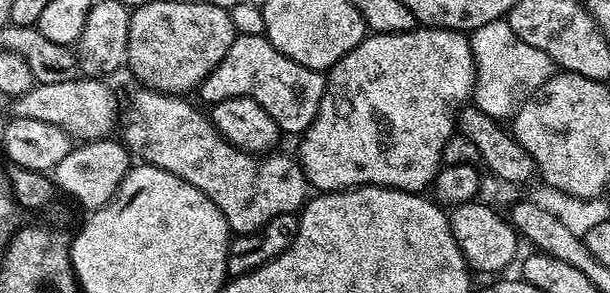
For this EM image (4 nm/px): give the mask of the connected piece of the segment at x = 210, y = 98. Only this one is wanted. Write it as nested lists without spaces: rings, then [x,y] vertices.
[[[237,34],[226,56],[198,87],[198,94],[207,104],[215,104],[231,98],[253,98],[266,108],[266,112],[278,124],[285,135],[303,135],[316,118],[324,95],[325,75],[311,70],[290,56],[282,56],[274,44],[263,34],[246,36]]]

